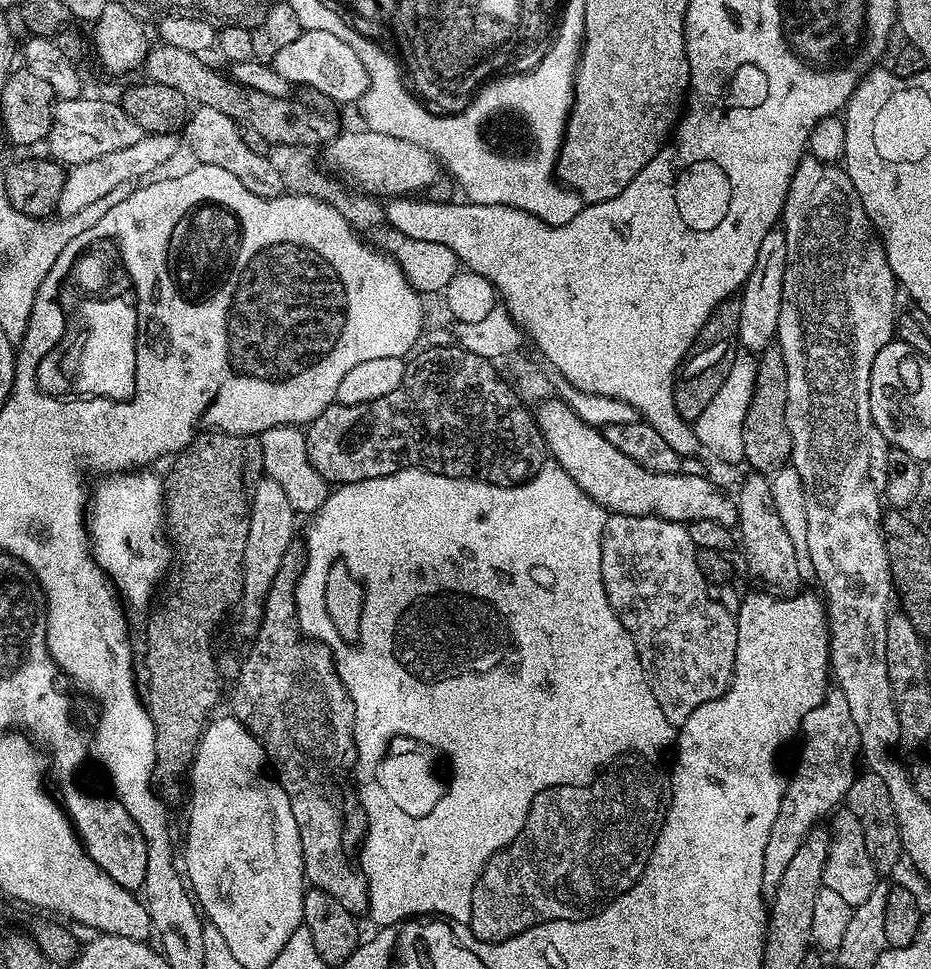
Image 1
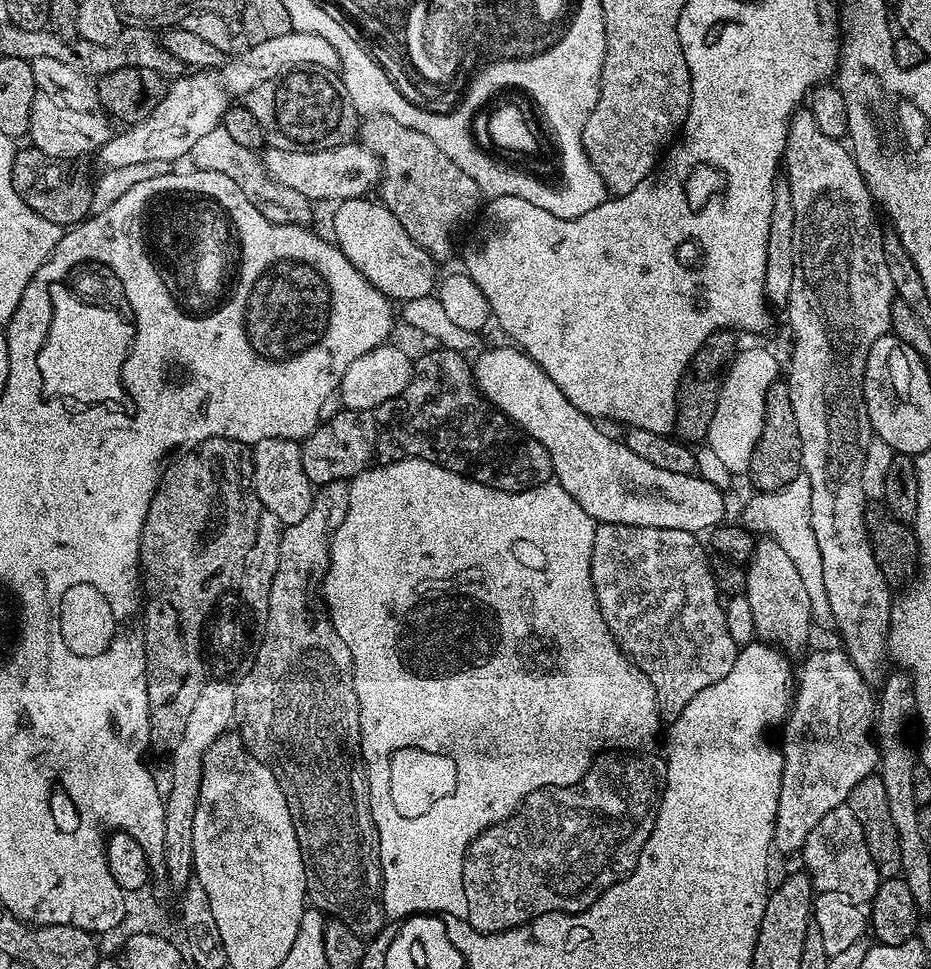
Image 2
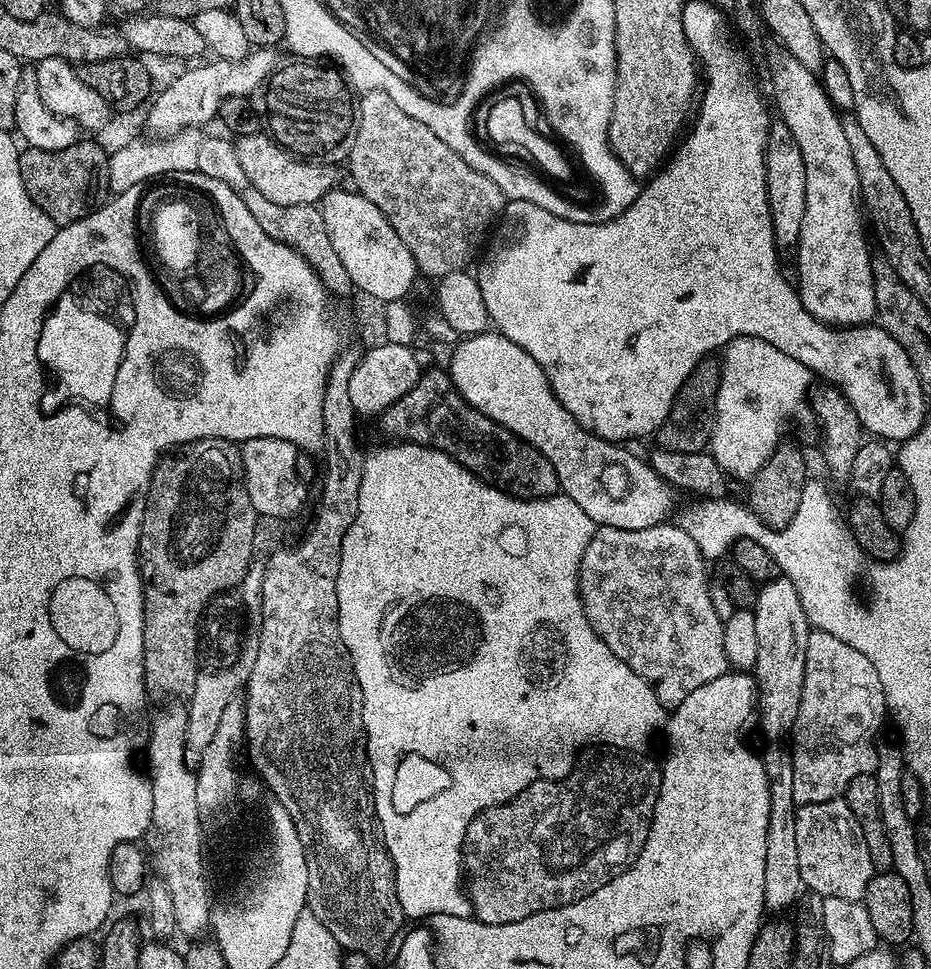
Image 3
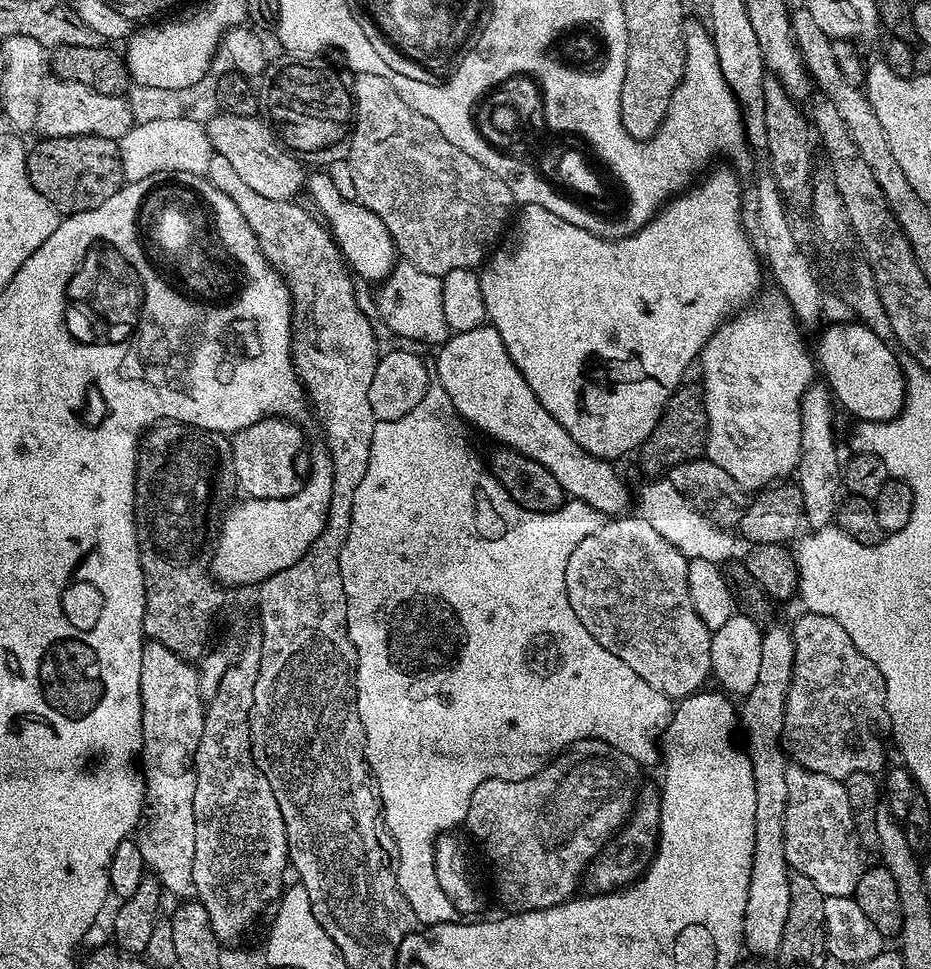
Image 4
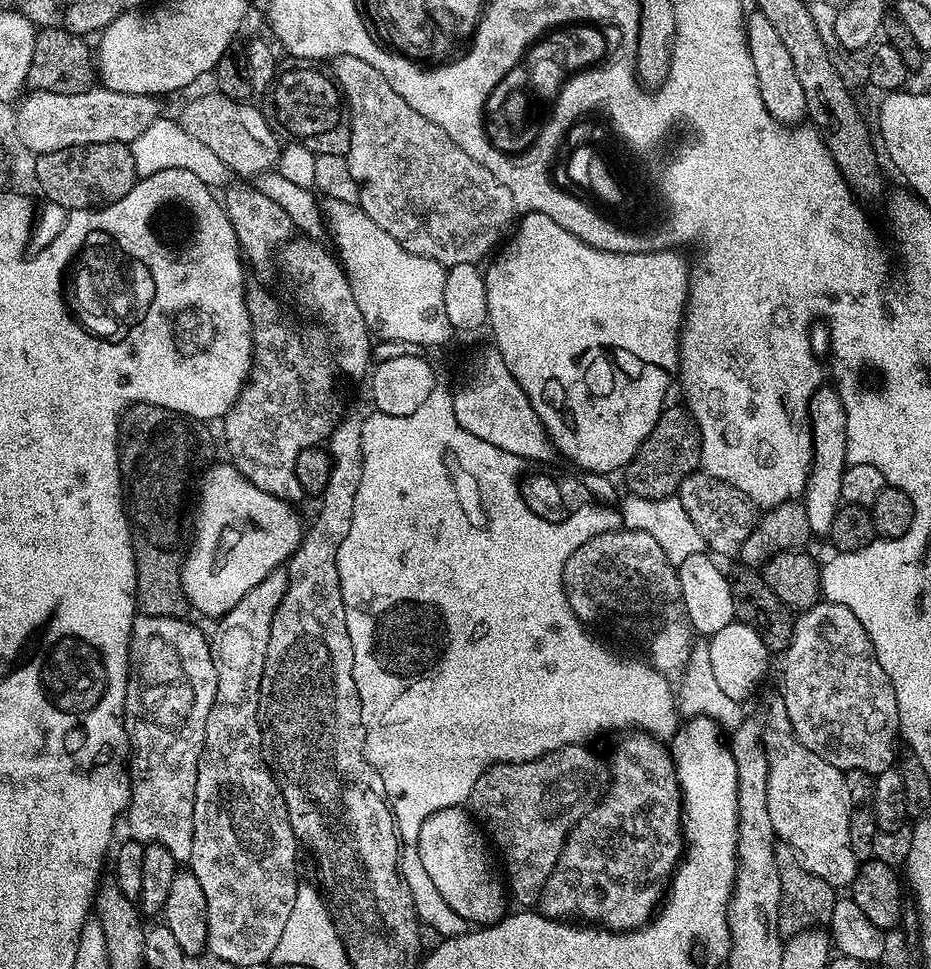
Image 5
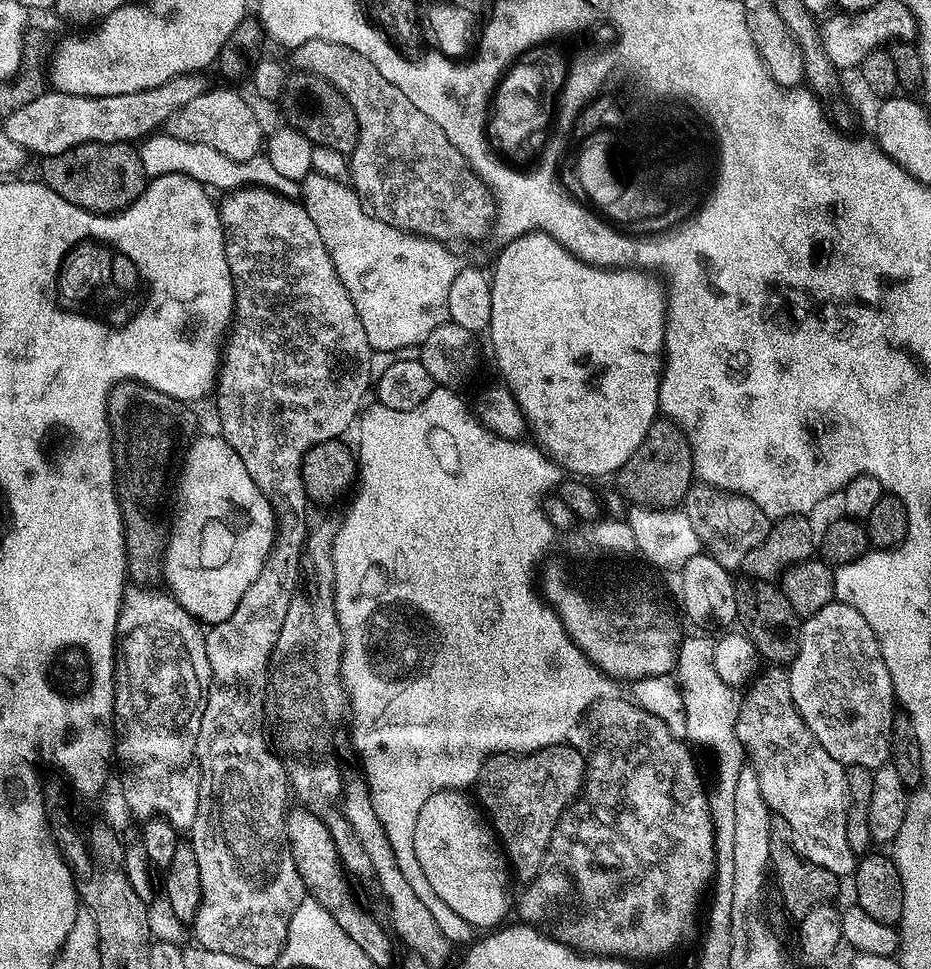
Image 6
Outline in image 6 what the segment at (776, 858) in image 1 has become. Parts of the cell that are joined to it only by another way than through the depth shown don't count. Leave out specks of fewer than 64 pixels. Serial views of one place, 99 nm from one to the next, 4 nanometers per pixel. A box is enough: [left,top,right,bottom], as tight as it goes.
[786,602,898,770]

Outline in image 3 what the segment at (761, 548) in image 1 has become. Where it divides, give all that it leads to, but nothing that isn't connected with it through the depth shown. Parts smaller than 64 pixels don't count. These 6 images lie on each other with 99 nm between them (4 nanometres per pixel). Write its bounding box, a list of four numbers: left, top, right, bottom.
[751,574,810,740]

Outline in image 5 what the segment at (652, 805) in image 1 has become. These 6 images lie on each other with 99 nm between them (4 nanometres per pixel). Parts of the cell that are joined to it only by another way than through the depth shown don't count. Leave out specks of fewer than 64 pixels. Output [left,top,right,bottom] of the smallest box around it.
[471,744,605,906]

